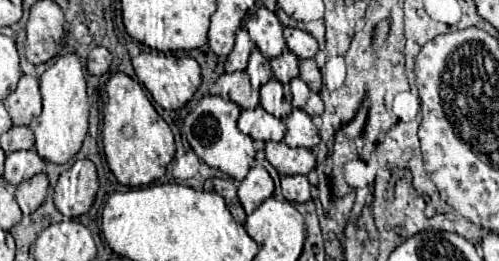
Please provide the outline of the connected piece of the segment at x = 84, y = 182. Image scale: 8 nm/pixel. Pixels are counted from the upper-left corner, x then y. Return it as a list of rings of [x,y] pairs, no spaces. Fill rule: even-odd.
[[[79,159],[75,165],[59,175],[55,185],[55,207],[65,217],[79,217],[85,215],[97,195],[99,181],[95,165],[89,159]]]

